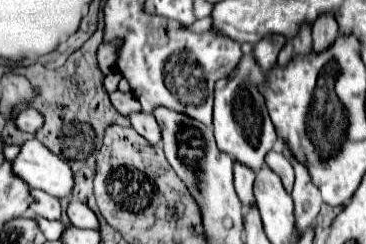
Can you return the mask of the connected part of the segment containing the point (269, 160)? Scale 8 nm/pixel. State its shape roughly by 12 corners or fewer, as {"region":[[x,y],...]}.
{"region":[[269,151],[265,163],[291,193],[295,179],[291,163],[279,151]]}

